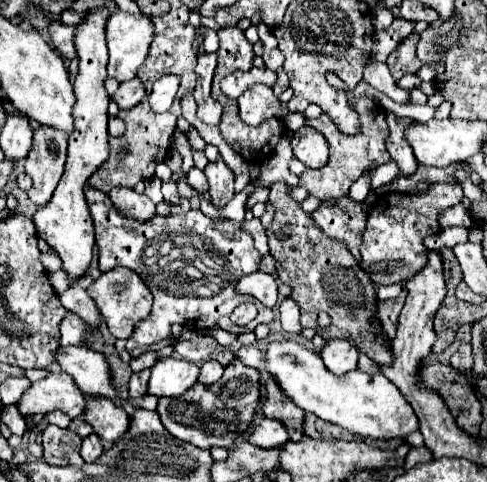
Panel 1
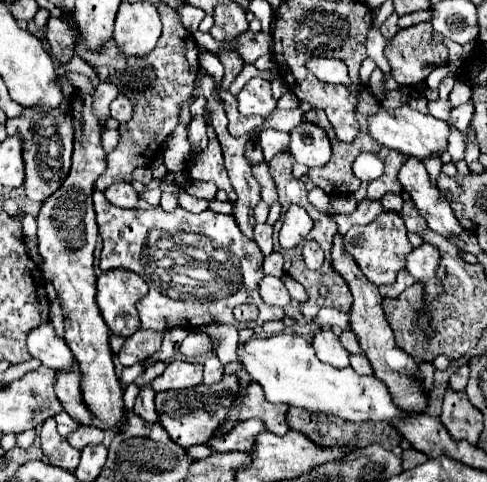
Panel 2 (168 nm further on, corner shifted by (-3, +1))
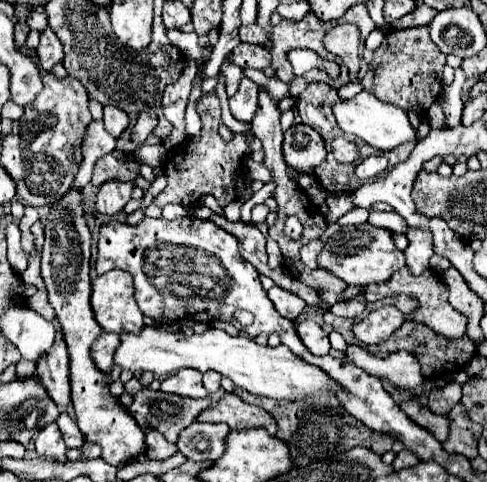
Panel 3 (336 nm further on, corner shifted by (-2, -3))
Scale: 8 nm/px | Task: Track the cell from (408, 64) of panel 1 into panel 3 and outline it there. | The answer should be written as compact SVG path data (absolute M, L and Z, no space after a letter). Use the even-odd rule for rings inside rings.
M413 27L407 31L393 29L387 31L381 47L375 51L371 69L361 83L381 101L397 105L401 109L413 107L419 113L419 117L425 117L431 103L437 101L443 91L441 77L443 77L445 59L447 55L443 55L443 51L439 51L435 43L431 43L429 27ZM437 77L439 77L439 87L435 85L435 93L433 93L433 81L437 81Z

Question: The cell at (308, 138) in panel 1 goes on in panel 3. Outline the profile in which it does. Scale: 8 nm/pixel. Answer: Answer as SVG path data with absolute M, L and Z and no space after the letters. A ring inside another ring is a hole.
M297 123L285 131L283 155L291 169L299 173L313 173L313 169L327 157L325 141L313 127Z

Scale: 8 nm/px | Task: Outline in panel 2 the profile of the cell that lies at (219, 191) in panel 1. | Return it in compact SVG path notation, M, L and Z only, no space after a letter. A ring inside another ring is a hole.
M208 123L208 137L210 137L210 145L200 151L200 153L192 153L192 157L188 159L186 165L186 175L192 181L214 181L218 189L224 189L230 197L230 201L236 199L236 193L232 191L230 179L226 175L226 167L224 167L224 159L222 159L222 149L220 143L216 139L216 133L212 129L212 125Z

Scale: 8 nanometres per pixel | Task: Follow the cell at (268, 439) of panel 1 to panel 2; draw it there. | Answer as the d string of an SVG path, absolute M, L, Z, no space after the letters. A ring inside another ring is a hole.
M248 419L248 421L240 421L236 423L236 427L232 427L228 433L224 433L222 437L210 437L206 441L206 445L212 451L248 451L248 447L252 447L252 435L256 435L256 431L264 431L264 423L260 423L258 419Z

